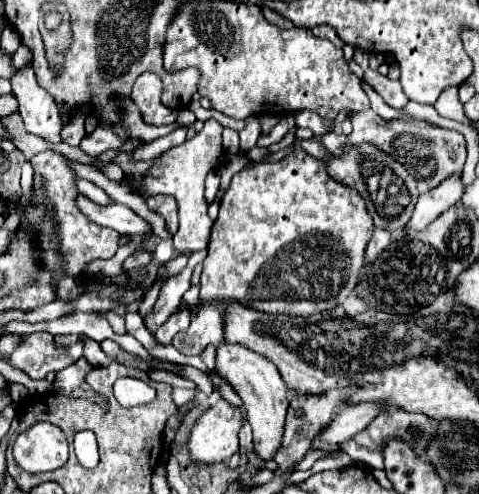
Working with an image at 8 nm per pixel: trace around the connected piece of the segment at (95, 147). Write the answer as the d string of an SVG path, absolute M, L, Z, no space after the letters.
M98 125L98 127L94 129L94 133L82 141L80 149L82 149L86 155L98 157L100 153L104 153L104 151L108 151L108 149L120 149L120 147L124 147L128 141L132 141L132 139L120 139L120 137L116 137L108 127L104 129L102 125Z

